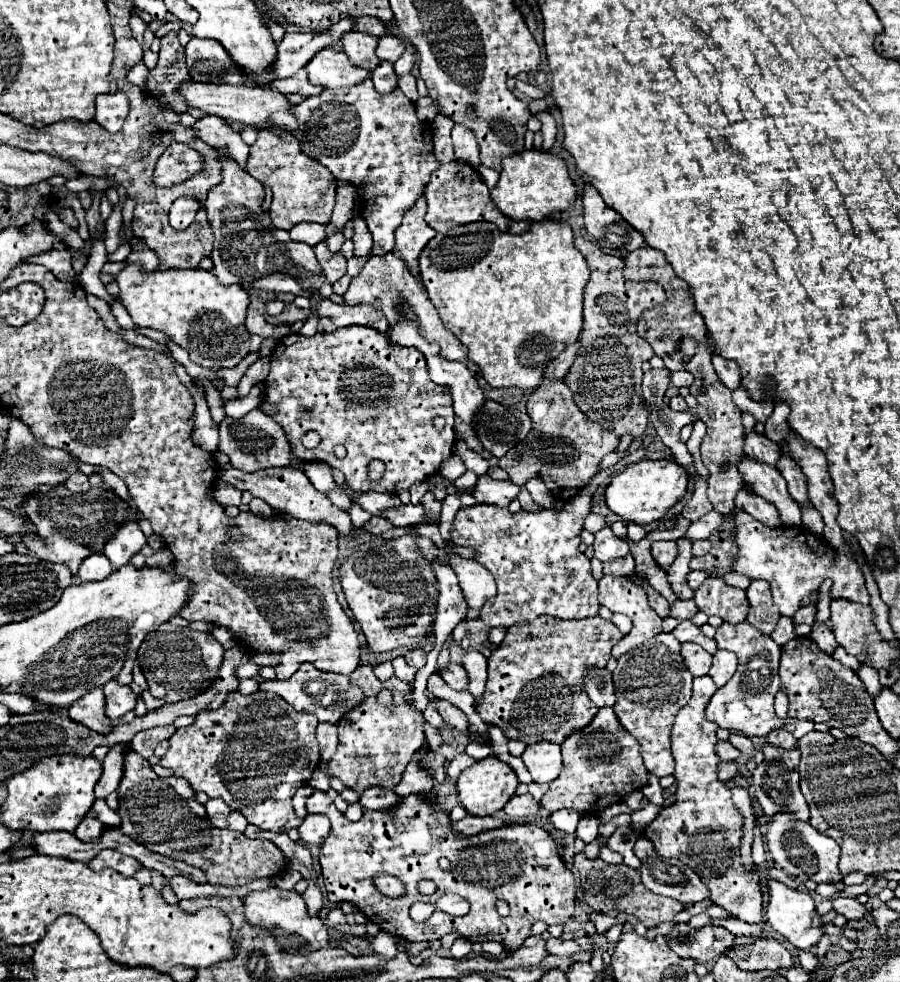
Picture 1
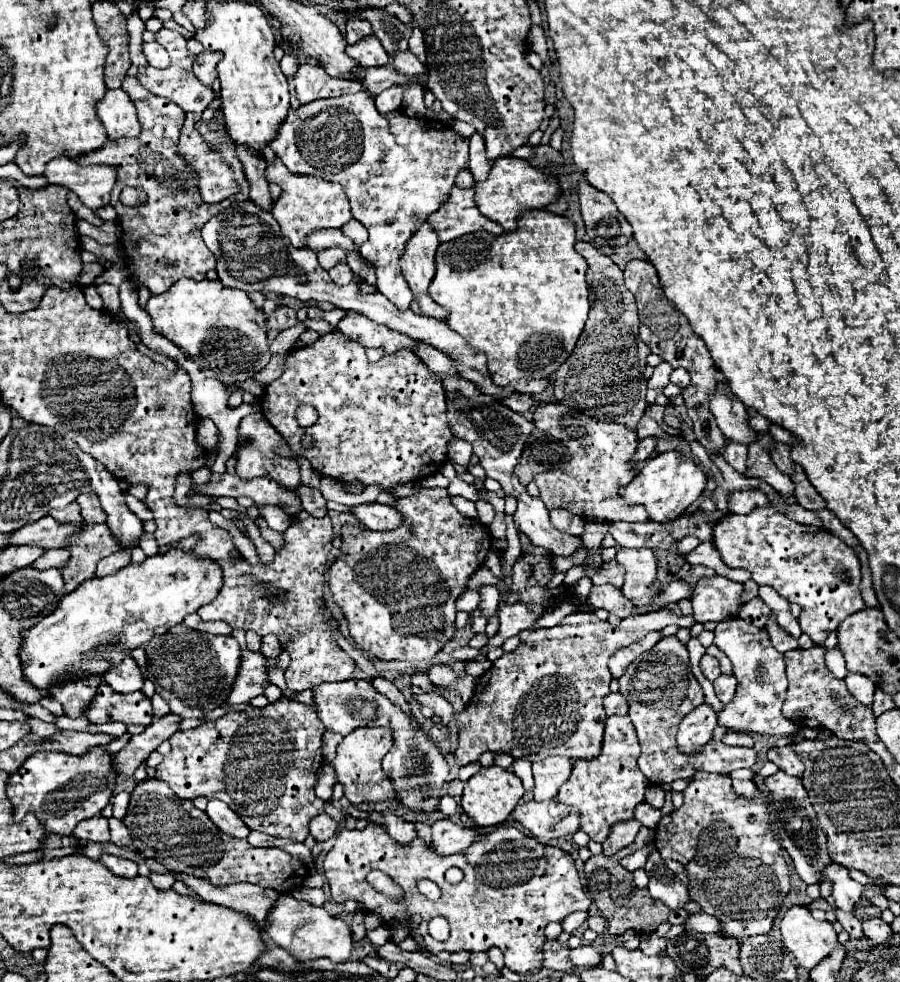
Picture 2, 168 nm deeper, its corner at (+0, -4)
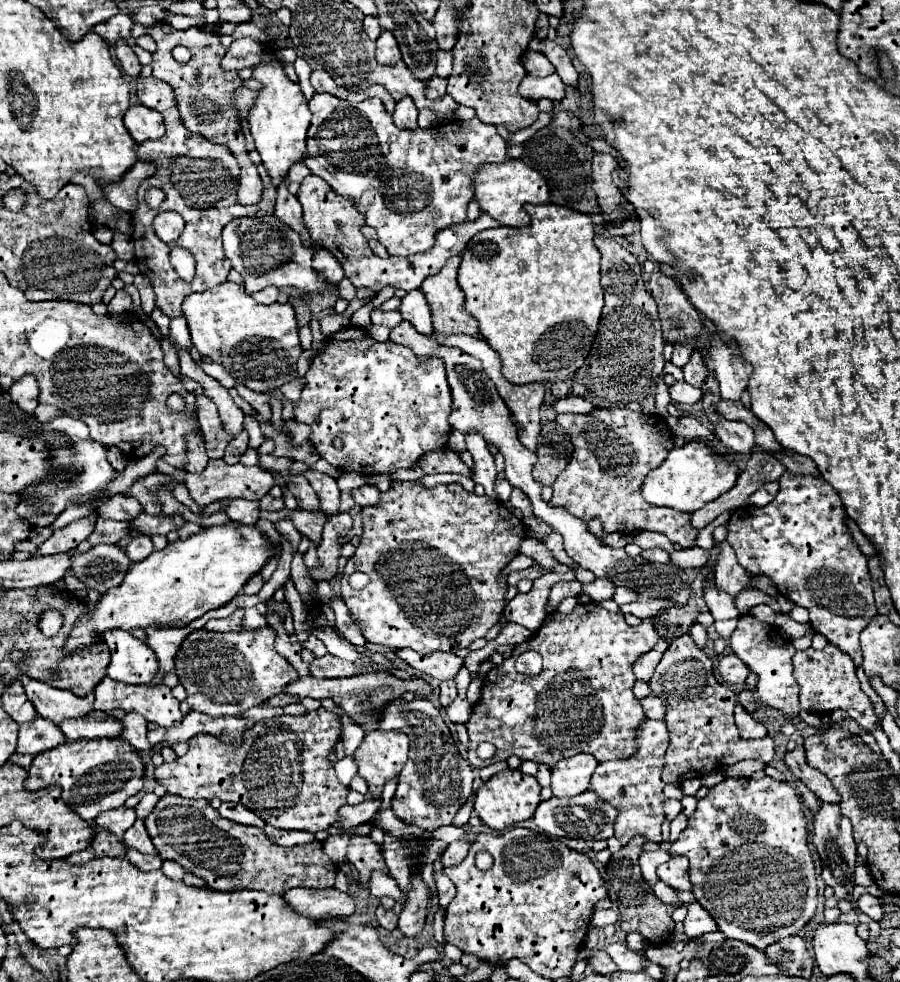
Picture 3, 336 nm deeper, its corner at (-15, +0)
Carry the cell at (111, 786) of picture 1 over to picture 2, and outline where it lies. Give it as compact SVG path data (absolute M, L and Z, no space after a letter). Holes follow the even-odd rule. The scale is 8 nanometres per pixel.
M167 715L161 719L155 719L143 733L133 735L131 741L125 745L125 749L121 749L115 757L113 757L113 765L115 771L121 777L131 777L135 773L135 769L163 743L167 741L171 735L175 735L179 731L179 723L183 721L183 717L179 715Z

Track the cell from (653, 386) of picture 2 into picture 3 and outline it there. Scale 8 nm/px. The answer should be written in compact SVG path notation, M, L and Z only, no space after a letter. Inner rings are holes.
M674 345L674 355L672 355L672 363L674 363L676 367L684 367L684 365L688 363L690 355L692 355L692 349L690 349L690 347L686 349L684 345Z

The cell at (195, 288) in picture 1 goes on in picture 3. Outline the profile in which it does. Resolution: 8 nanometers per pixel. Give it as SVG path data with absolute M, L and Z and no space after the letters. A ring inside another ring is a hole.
M222 283L212 289L192 293L182 305L192 345L202 357L220 363L238 383L252 391L270 391L296 377L296 361L302 353L298 325L290 303L256 303L238 283Z

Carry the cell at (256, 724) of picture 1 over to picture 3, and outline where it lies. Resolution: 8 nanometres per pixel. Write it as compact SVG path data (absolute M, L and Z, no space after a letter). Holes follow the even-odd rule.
M324 707L304 715L280 715L254 723L254 727L244 733L244 741L240 745L224 745L224 741L216 741L210 733L198 733L188 741L188 753L172 763L156 767L154 777L168 789L168 793L208 801L218 797L220 801L246 805L272 827L316 833L320 829L328 829L338 819L338 809L346 803L348 795L348 787L336 781L334 767L328 759L338 739L340 719Z

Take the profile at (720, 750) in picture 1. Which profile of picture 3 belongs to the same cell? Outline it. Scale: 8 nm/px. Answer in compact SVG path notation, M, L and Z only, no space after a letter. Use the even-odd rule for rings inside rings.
M686 633L686 637L676 637L676 641L670 643L654 669L652 681L648 681L652 695L660 697L666 707L664 723L670 731L670 745L662 769L662 779L666 783L678 785L686 779L704 777L710 771L724 769L744 759L770 763L776 755L770 737L764 737L764 741L744 741L740 737L732 717L736 693L716 681L712 665L712 659Z

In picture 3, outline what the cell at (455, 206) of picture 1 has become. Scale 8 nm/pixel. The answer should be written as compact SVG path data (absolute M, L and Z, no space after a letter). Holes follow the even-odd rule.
M316 175L304 177L304 181L300 183L298 201L302 203L302 209L304 209L304 225L310 233L310 239L318 243L320 247L328 249L332 255L336 255L336 259L344 267L344 275L354 283L354 287L370 287L372 291L380 291L382 287L390 283L396 289L404 289L404 291L418 289L424 277L434 275L444 267L446 259L460 255L472 235L488 227L500 225L496 219L488 217L488 213L480 213L476 221L464 221L460 225L450 225L442 229L440 233L436 233L436 243L428 253L382 259L372 253L372 249L368 247L368 239L360 233L360 227L364 225L364 213L360 213L356 205L348 201L348 197L340 197L336 191L332 191L332 187L326 181L322 181L322 177L316 177Z

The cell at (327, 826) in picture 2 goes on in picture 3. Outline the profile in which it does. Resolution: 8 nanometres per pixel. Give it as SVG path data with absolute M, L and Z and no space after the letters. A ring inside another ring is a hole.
M366 797L366 801L362 801L360 805L342 805L338 825L344 831L348 831L352 827L368 823L372 815L378 811L378 807L380 807L380 799L372 799L372 797Z

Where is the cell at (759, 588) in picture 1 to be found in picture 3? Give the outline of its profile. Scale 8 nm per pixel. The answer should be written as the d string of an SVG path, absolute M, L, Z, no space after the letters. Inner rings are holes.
M756 605L750 615L754 615L756 619L768 623L768 625L774 625L774 619L776 619L776 611L770 607L770 605Z

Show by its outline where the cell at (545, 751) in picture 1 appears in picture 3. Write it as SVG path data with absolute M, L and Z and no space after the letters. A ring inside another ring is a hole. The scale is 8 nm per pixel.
M580 753L558 761L552 767L552 791L556 797L572 797L588 789L598 761L590 753Z

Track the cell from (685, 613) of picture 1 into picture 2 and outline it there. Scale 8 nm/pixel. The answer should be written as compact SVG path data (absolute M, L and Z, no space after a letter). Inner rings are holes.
M661 609L647 615L629 615L617 627L613 627L609 621L599 621L594 612L590 615L588 613L575 611L567 615L559 625L549 629L535 627L513 653L505 653L503 657L499 657L491 665L491 669L477 679L471 703L455 717L455 723L459 727L459 747L453 757L459 767L479 761L481 753L485 751L507 753L515 759L529 759L531 763L537 763L551 755L565 755L571 759L595 759L601 753L607 719L603 697L609 695L611 683L611 673L607 667L609 657L615 651L639 641L649 631L661 631L663 627L673 623L689 629L695 623L691 615L679 617L671 609Z

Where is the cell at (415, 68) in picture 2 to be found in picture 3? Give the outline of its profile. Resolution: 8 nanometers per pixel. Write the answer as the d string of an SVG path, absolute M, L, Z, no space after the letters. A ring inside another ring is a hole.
M438 51L436 59L436 75L448 77L452 73L452 53L450 51Z

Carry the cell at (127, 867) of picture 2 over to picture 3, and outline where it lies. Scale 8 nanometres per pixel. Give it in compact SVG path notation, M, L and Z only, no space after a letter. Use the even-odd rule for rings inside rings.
M126 849L126 855L124 855L132 865L136 865L138 869L142 871L152 871L152 869L160 869L162 865L162 857L160 855L144 855L144 853L138 853L136 849Z

